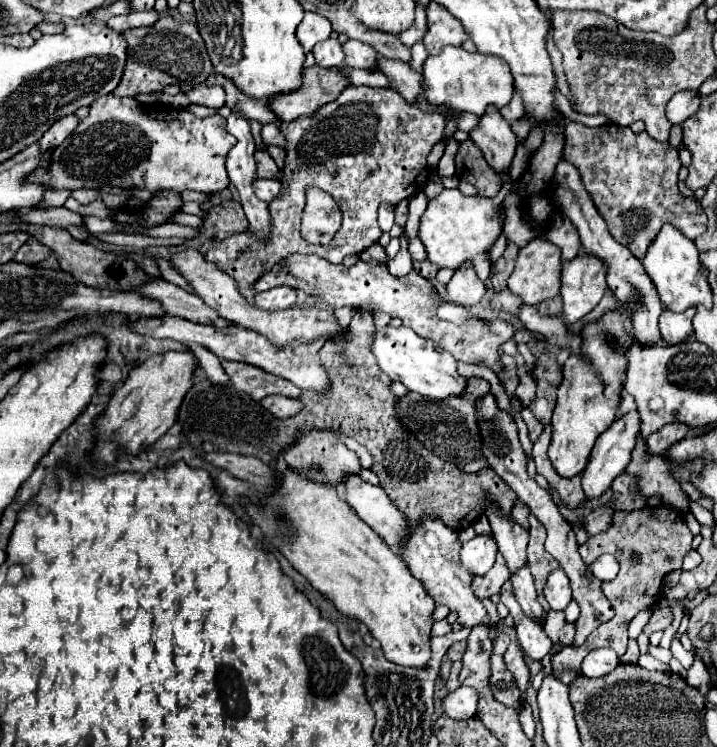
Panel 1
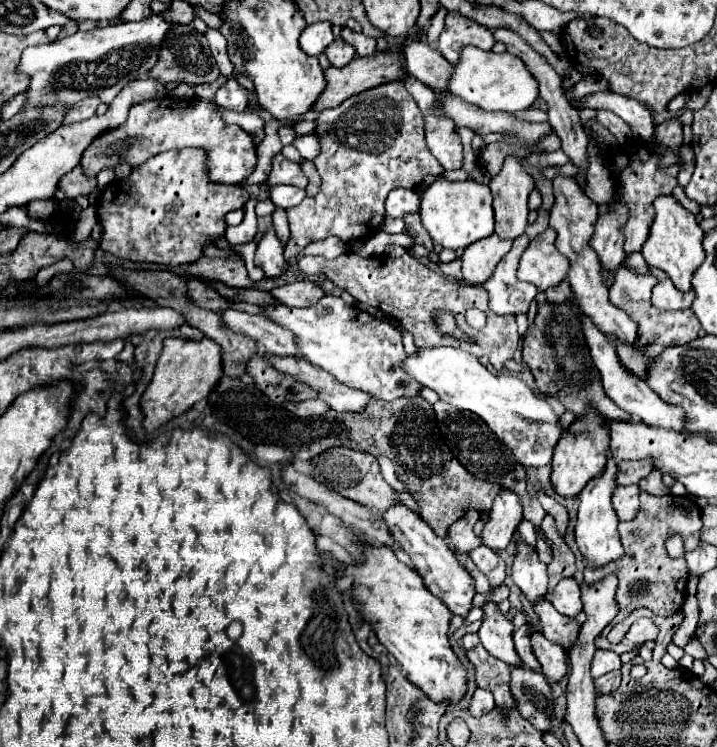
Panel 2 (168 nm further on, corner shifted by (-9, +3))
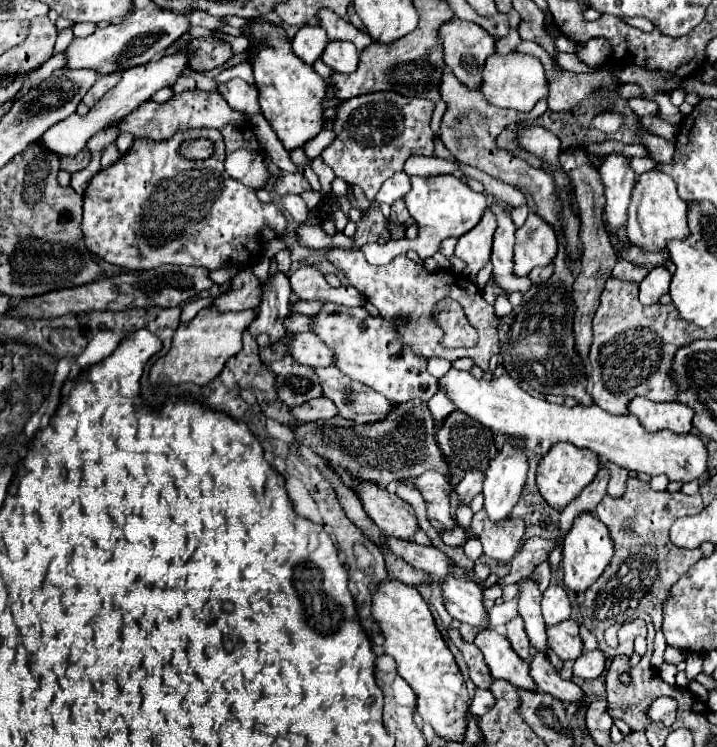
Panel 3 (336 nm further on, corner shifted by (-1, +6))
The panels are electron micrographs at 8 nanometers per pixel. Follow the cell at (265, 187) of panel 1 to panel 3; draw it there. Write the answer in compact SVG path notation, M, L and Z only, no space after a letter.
M284 196L284 198L282 198L282 208L284 208L296 222L306 222L306 220L308 220L306 202L304 202L300 196Z

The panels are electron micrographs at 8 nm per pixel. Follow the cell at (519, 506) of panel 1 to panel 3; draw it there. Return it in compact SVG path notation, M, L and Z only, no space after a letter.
M548 560L538 565L535 570L536 576L538 576L538 585L541 593L545 591L545 589L549 586L552 571L550 570L550 566L548 564Z

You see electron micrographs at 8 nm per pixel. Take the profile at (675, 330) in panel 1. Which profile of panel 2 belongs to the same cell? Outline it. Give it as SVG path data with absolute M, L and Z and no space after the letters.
M670 279L656 283L652 289L652 303L658 309L690 309L694 301L694 293L678 293Z

